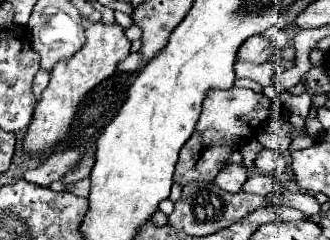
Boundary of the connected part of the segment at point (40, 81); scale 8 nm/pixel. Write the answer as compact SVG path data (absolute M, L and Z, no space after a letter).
M37 71L37 75L35 75L35 81L33 81L33 93L35 93L35 97L39 99L39 95L41 95L41 91L47 87L47 83L49 83L49 71Z

